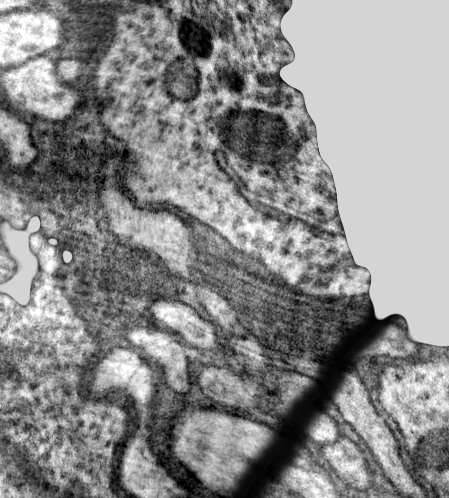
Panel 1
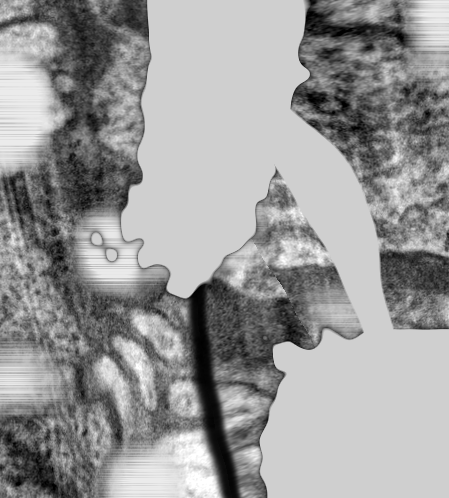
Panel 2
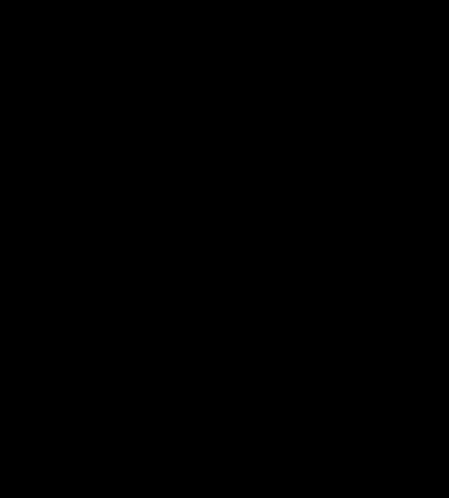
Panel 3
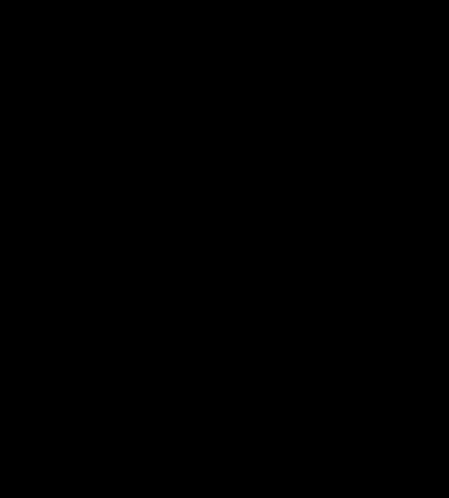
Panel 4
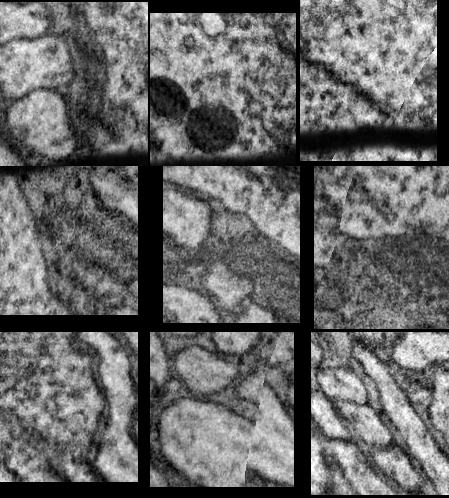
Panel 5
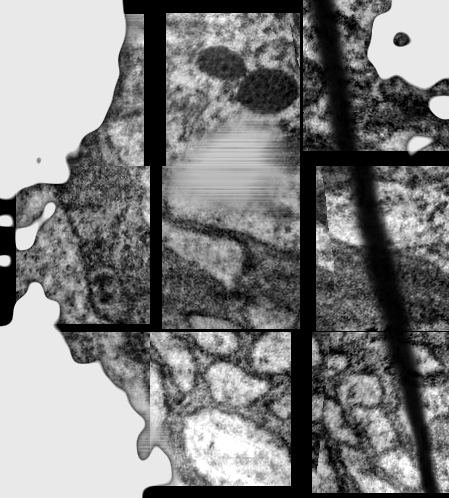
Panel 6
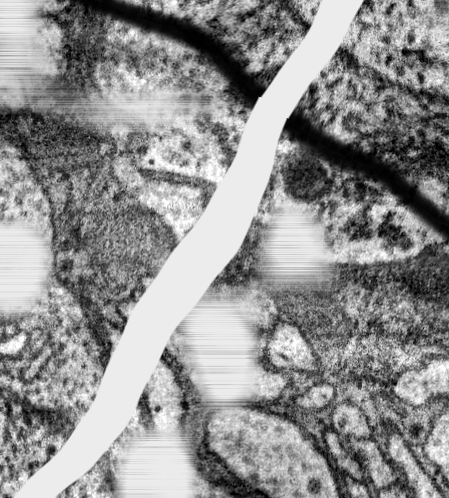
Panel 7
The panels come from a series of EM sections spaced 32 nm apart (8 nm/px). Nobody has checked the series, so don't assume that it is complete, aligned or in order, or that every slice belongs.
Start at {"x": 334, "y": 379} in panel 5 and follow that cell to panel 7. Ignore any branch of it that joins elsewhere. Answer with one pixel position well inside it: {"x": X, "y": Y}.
{"x": 347, "y": 419}

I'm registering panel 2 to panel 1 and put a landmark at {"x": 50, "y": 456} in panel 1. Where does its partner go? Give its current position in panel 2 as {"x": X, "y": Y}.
{"x": 51, "y": 455}

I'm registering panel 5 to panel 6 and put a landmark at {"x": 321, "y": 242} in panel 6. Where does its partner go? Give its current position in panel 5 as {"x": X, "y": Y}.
{"x": 271, "y": 206}

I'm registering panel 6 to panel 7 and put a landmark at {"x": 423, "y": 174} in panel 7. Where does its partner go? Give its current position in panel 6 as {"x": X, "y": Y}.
{"x": 396, "y": 123}

